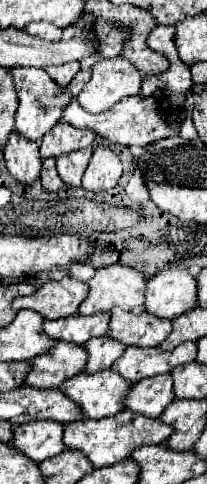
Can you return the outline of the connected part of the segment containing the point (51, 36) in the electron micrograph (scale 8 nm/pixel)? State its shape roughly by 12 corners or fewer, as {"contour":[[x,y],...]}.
{"contour":[[33,22],[25,28],[45,42],[59,42],[61,30],[47,22]]}

